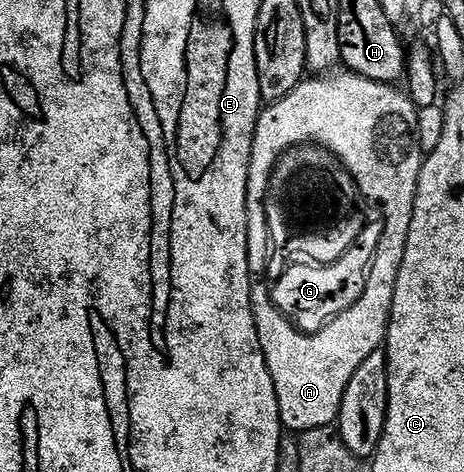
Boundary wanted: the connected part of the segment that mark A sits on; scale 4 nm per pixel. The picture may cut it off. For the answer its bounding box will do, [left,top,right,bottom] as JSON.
[258,309,388,433]

